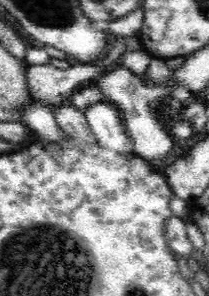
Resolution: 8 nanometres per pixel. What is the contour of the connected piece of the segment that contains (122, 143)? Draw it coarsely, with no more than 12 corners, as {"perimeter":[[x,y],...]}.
{"perimeter":[[101,100],[84,115],[98,145],[136,153],[115,105]]}

